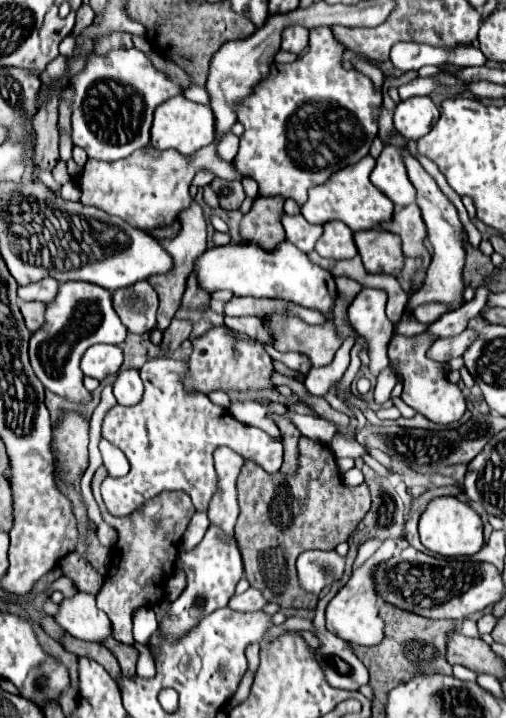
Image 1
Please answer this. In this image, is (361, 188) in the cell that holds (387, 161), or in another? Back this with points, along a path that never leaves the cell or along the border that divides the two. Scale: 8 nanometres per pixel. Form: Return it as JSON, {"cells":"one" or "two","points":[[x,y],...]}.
{"cells":"two","points":[[376,159],[376,165],[370,174],[370,182],[380,192],[388,196],[396,208]]}

